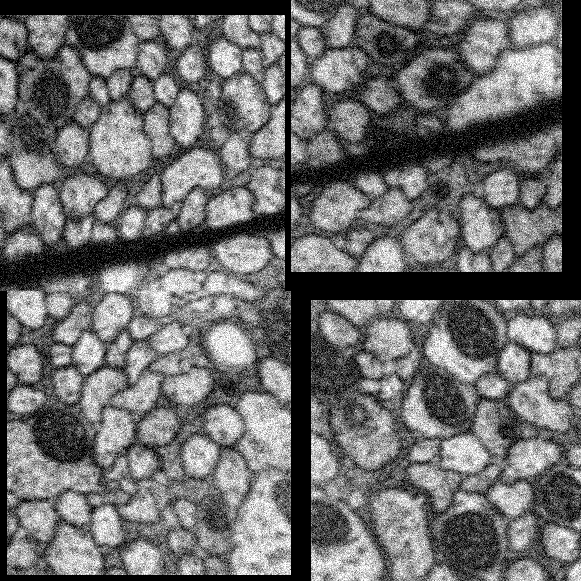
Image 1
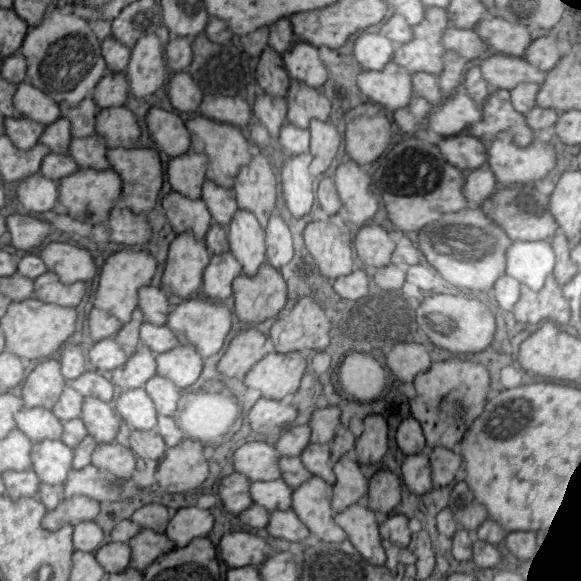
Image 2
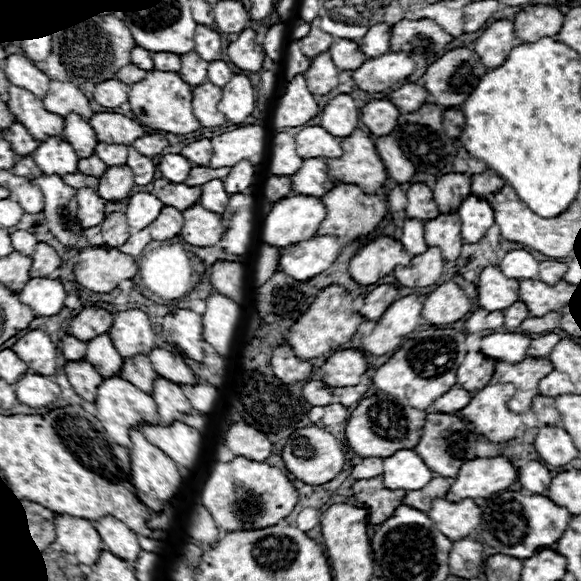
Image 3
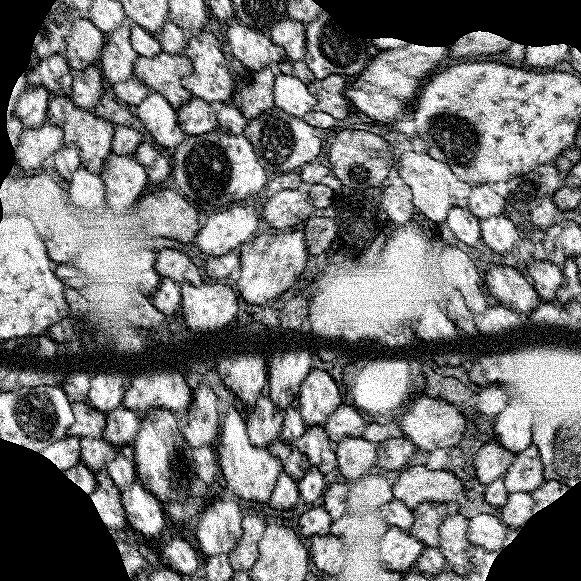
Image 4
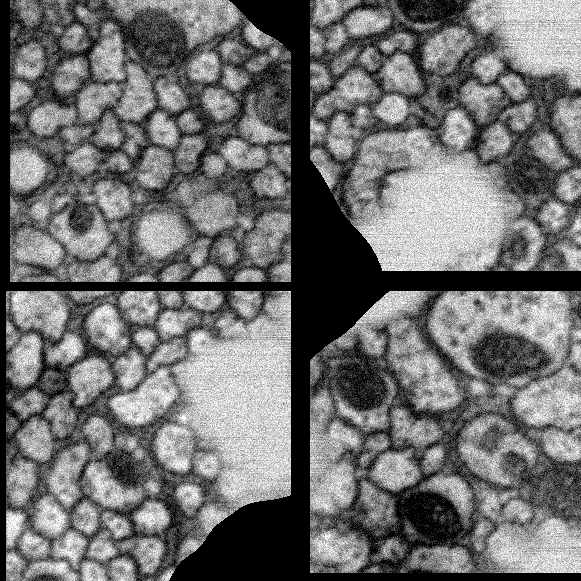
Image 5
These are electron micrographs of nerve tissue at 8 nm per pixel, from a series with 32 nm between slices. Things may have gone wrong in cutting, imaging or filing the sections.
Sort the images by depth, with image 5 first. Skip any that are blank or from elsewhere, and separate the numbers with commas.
5, 4, 1, 2, 3

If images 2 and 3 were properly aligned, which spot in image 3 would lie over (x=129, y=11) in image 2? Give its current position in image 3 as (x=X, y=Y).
(x=423, y=27)

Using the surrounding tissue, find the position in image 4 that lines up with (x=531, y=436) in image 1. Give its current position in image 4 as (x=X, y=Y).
(x=237, y=58)

